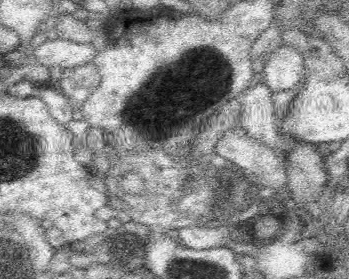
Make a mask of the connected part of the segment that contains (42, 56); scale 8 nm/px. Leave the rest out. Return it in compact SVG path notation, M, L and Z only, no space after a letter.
M50 38L34 49L32 60L48 68L53 66L63 69L74 68L92 62L96 51L93 42L77 43L60 38Z

